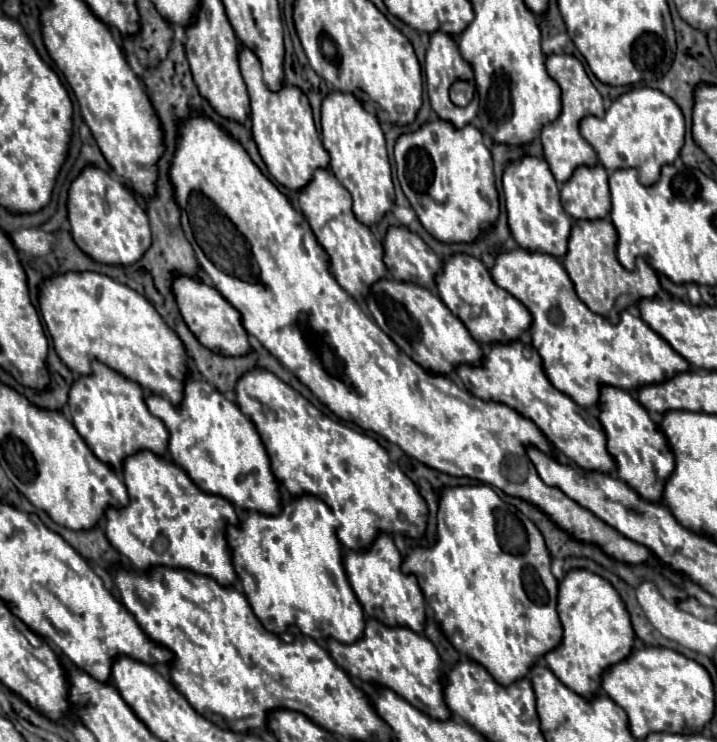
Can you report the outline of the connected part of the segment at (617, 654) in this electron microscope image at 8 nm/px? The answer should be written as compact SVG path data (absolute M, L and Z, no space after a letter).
M570 570L560 582L558 616L564 638L558 648L546 654L546 664L570 690L592 700L602 694L602 672L606 672L610 664L626 660L634 648L636 634L626 604L608 580L588 570Z

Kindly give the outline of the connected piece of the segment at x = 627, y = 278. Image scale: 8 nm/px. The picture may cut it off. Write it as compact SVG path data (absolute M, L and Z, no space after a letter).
M578 220L574 222L570 240L568 240L568 254L562 258L562 264L574 282L578 298L596 314L606 316L610 322L618 322L622 310L636 306L644 298L656 298L662 290L658 274L644 262L638 260L638 268L628 272L616 258L614 244L618 242L618 234L614 232L614 224L610 220Z

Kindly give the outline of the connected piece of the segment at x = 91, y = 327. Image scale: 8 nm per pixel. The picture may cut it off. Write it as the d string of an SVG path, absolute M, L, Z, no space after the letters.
M68 272L42 284L40 310L54 348L70 370L88 376L92 360L100 360L144 390L170 400L176 408L182 404L184 384L190 374L186 348L154 306L144 302L142 294L104 274Z

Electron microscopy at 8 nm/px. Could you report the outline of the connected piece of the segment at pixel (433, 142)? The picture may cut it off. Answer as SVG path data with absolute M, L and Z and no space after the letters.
M434 120L434 122L424 124L414 134L400 136L394 146L394 156L396 156L400 186L406 198L410 200L418 220L422 222L422 226L426 228L430 236L434 236L440 242L472 244L478 240L482 232L490 230L496 224L498 214L500 214L500 200L498 200L498 190L494 182L492 154L484 146L484 140L478 128L468 124L458 130L450 122Z

